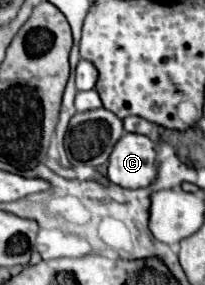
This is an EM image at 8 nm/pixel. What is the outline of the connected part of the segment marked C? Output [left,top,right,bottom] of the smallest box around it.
[109,133,155,187]

